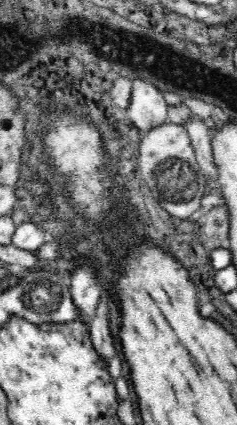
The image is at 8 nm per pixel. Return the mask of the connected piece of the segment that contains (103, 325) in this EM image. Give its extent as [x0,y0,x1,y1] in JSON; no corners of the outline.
[88,293,116,363]

